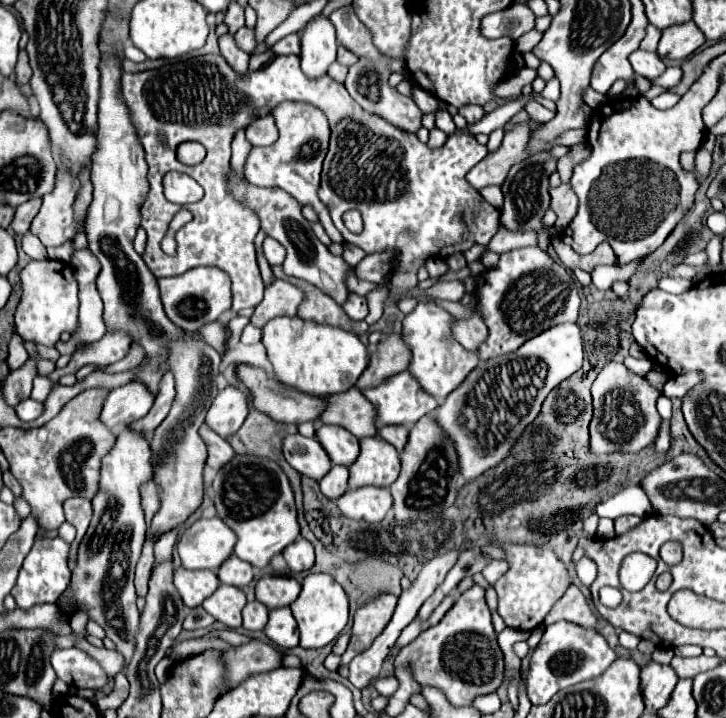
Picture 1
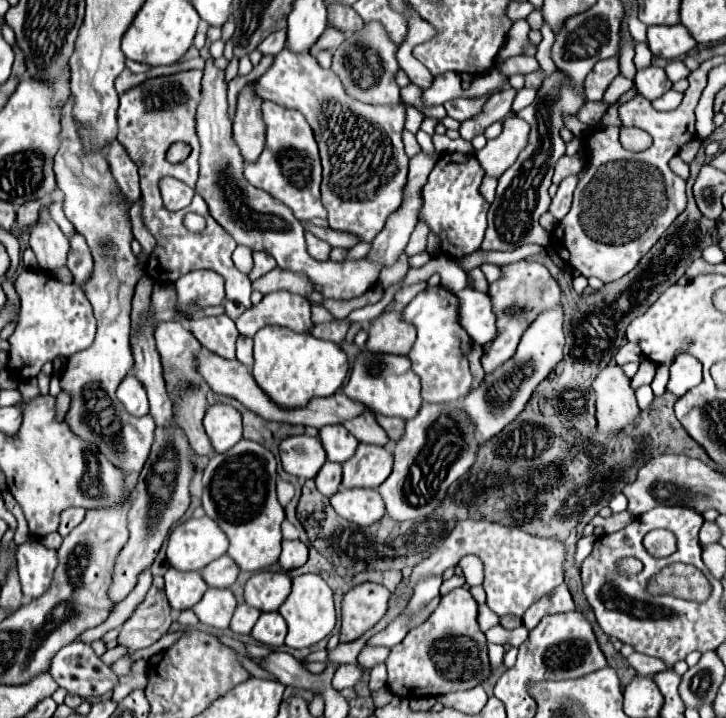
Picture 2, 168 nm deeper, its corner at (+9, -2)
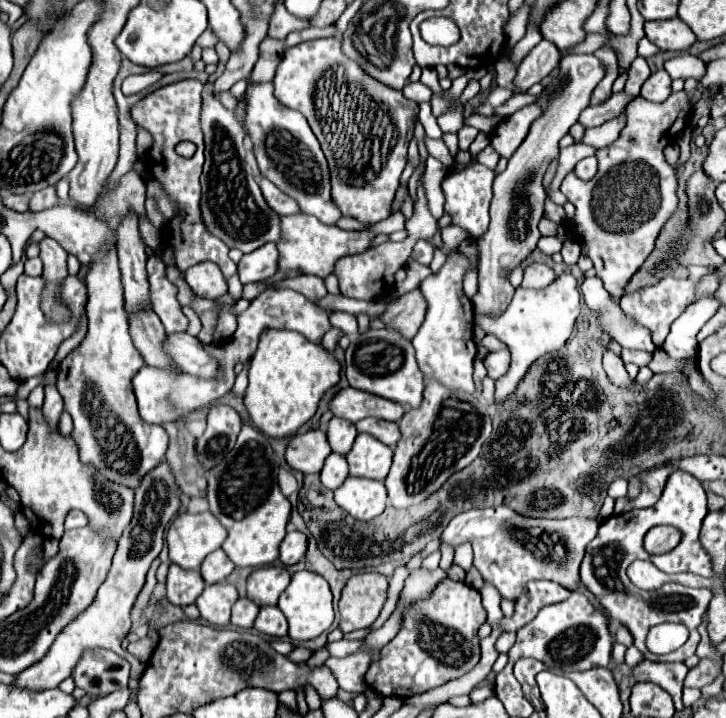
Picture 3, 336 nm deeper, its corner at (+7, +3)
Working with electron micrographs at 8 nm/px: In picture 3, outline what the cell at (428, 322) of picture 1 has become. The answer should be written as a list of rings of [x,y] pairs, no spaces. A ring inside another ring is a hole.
[[[452,251],[442,269],[422,281],[420,289],[426,297],[428,313],[420,331],[412,339],[412,345],[424,377],[436,377],[450,389],[474,393],[472,365],[476,357],[476,345],[472,339],[472,303],[462,291],[462,281],[468,269],[478,269],[478,263],[460,251]]]

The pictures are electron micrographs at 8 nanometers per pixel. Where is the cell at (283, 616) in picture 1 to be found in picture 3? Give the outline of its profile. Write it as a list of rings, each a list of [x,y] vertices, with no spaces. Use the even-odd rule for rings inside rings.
[[[262,607],[254,621],[254,627],[260,633],[266,633],[272,637],[286,637],[286,631],[288,631],[286,617],[278,607]]]

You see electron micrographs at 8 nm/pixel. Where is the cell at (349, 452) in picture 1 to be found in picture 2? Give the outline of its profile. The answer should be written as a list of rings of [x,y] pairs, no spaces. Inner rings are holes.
[[[340,424],[320,428],[320,442],[326,450],[328,460],[338,462],[338,464],[350,460],[358,446],[358,440]]]

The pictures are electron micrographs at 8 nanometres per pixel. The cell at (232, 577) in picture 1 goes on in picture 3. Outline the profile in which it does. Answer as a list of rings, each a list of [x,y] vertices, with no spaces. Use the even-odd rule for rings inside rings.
[[[216,549],[212,555],[208,555],[200,567],[200,573],[206,585],[226,581],[226,577],[232,571],[234,571],[234,563],[228,559],[228,555],[222,549]]]

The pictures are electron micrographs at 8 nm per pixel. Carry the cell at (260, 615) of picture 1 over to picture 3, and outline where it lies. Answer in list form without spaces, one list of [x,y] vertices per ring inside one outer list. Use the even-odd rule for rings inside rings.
[[[238,599],[232,607],[232,623],[242,629],[250,629],[254,625],[254,619],[258,615],[258,605],[254,605],[250,599]]]

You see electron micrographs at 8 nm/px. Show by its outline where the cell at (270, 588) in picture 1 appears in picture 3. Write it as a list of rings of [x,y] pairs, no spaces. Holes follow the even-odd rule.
[[[260,567],[248,577],[248,599],[258,607],[276,605],[288,583],[290,573],[284,567]]]

